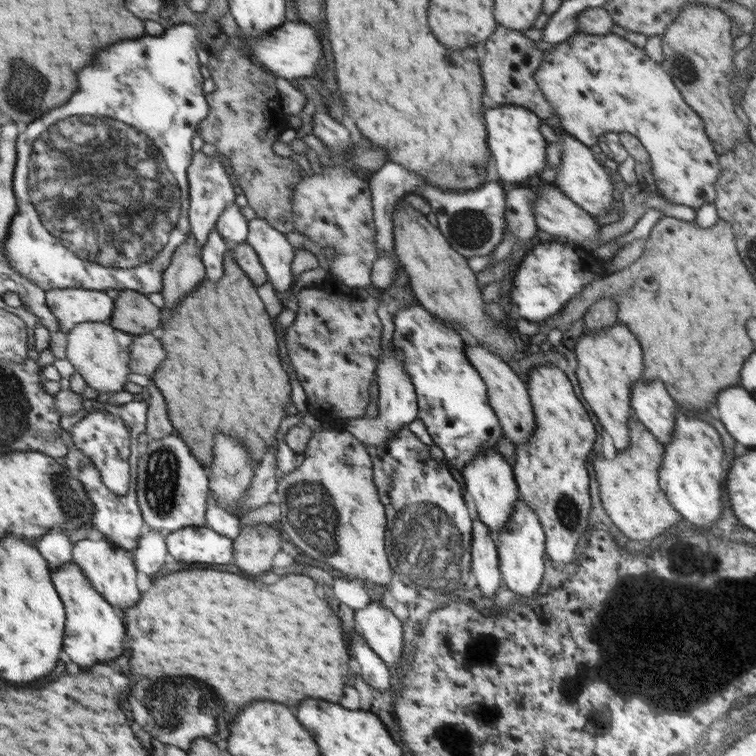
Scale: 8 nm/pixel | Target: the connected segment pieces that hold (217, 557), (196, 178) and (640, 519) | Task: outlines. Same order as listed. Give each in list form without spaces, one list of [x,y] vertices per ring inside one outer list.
[[[188,526],[167,535],[170,555],[185,564],[234,562],[234,540],[205,526]]]
[[[197,151],[193,154],[194,158],[192,161],[192,166],[189,166],[188,169],[188,179],[190,182],[190,223],[192,224],[191,234],[195,235],[195,238],[198,242],[198,251],[202,252],[202,248],[205,246],[205,243],[208,241],[211,231],[218,226],[218,218],[225,212],[228,204],[234,203],[237,194],[233,190],[233,184],[231,184],[231,178],[229,174],[225,172],[225,168],[221,165],[219,159],[203,154],[201,151]]]
[[[629,418],[628,434],[633,434],[627,450],[619,451],[611,460],[595,456],[591,460],[595,480],[599,486],[598,495],[610,522],[631,540],[653,540],[667,531],[669,526],[679,522],[675,508],[659,488],[657,471],[664,453],[663,446],[647,432],[637,418]]]

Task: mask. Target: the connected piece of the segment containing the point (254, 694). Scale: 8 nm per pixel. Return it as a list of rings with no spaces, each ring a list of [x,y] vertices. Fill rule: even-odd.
[[[179,570],[173,574],[167,574],[163,578],[157,578],[153,582],[153,586],[145,592],[145,598],[141,598],[141,602],[137,602],[137,606],[133,606],[127,612],[127,626],[129,626],[129,636],[131,636],[131,666],[135,670],[135,684],[129,688],[127,694],[127,702],[131,704],[131,710],[135,714],[135,720],[153,736],[159,738],[165,744],[173,744],[185,750],[189,750],[189,746],[193,746],[193,742],[197,738],[213,738],[213,742],[217,742],[219,746],[227,748],[229,746],[229,726],[233,722],[233,718],[237,718],[237,714],[253,700],[271,700],[271,702],[285,702],[287,706],[295,706],[299,700],[303,698],[325,698],[329,702],[337,702],[343,696],[343,684],[345,684],[345,676],[349,674],[347,668],[347,660],[349,660],[349,652],[347,652],[347,642],[339,624],[339,618],[333,616],[333,612],[329,610],[329,606],[317,598],[313,594],[313,580],[301,574],[289,574],[289,576],[281,576],[279,582],[275,584],[261,584],[261,582],[253,582],[245,576],[233,574],[233,572],[217,572],[217,570]],[[153,690],[153,702],[145,702],[147,700],[147,692]]]

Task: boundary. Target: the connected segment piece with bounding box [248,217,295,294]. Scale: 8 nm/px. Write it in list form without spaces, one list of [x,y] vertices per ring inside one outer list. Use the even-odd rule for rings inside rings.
[[[255,217],[249,222],[248,243],[253,247],[275,294],[293,286],[290,264],[294,248],[289,245],[283,232],[274,229],[265,219]]]

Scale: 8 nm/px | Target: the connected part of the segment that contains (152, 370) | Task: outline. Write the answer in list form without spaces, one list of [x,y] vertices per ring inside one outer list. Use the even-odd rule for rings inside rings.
[[[147,333],[133,339],[132,356],[129,366],[133,367],[133,373],[155,377],[156,371],[167,360],[167,351],[161,339]]]

